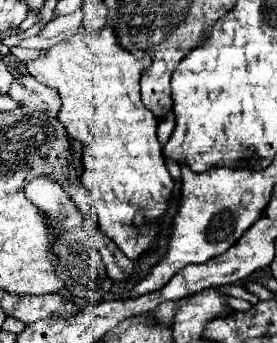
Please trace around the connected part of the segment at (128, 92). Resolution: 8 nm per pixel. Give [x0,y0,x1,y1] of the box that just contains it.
[28,27,174,261]

